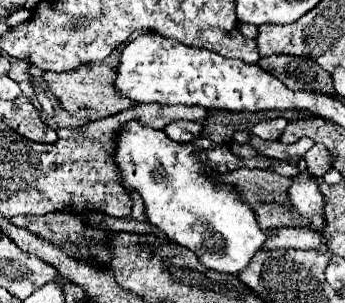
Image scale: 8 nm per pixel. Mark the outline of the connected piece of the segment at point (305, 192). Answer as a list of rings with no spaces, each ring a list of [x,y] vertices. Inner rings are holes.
[[[305,172],[293,178],[293,186],[289,188],[289,198],[297,206],[297,210],[311,220],[313,230],[319,230],[321,226],[325,226],[321,208],[317,208],[317,196],[321,196],[321,192],[315,176]]]

